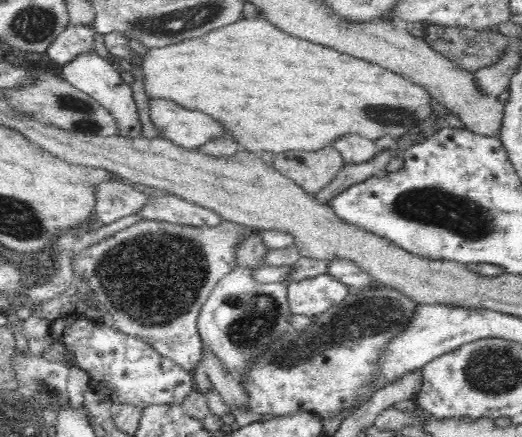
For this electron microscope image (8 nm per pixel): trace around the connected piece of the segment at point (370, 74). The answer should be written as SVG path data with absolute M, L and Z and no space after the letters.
M258 16L256 19L240 19L234 24L204 34L200 38L192 38L192 40L180 42L180 44L148 49L143 58L144 62L142 62L141 69L147 95L156 98L172 99L188 110L199 110L209 114L214 121L220 123L220 127L224 129L223 132L227 132L227 134L236 139L236 142L239 142L243 150L252 153L273 152L275 155L278 155L288 150L296 149L316 152L316 150L322 150L326 146L330 146L334 140L338 140L338 138L348 134L357 134L371 141L384 138L384 136L390 136L394 141L400 140L404 136L411 136L413 144L416 145L426 142L428 138L432 138L436 132L442 131L447 126L446 121L444 119L441 120L438 117L438 113L432 110L434 97L423 86L408 81L408 79L404 78L404 75L396 74L378 63L358 58L356 55L344 53L320 43L310 42L308 39L298 38L296 35L288 33L288 31L283 31L262 16Z

